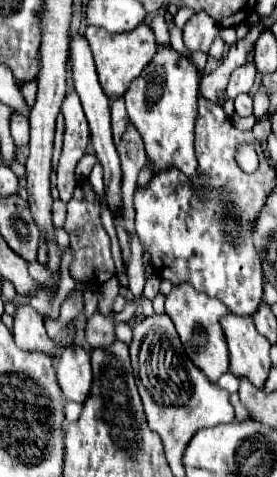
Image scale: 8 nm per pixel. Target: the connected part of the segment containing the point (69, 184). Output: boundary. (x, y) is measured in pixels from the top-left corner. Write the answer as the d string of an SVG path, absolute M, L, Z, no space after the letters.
M70 91L62 103L62 115L64 115L64 137L62 147L62 157L56 169L56 177L58 177L58 191L60 191L60 199L64 203L70 201L70 195L76 187L76 177L74 177L74 169L76 163L84 157L86 147L90 143L90 129L88 129L88 121L84 117L82 111L82 103L76 95L76 91Z

